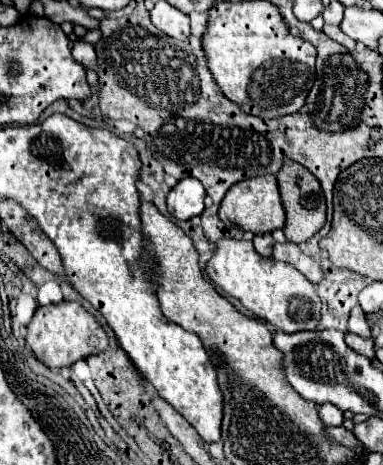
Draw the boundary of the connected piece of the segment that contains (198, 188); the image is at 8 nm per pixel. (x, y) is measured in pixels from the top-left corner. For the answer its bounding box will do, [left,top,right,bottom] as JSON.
[166,177,206,221]

